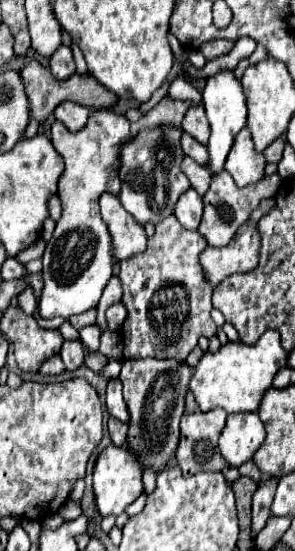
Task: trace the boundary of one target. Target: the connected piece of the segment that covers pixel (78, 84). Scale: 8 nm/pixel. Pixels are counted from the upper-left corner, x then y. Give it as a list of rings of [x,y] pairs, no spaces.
[[[25,61],[25,67],[21,69],[21,79],[27,87],[27,99],[29,99],[29,107],[31,107],[31,115],[29,119],[35,119],[39,123],[43,123],[51,113],[53,109],[63,103],[63,101],[73,101],[73,103],[79,103],[79,105],[85,105],[85,107],[91,107],[91,109],[103,109],[103,107],[111,107],[117,97],[111,95],[111,91],[107,91],[101,83],[97,83],[93,77],[85,77],[85,75],[71,75],[69,79],[55,79],[49,69],[45,69],[43,65],[39,65],[37,61]]]

